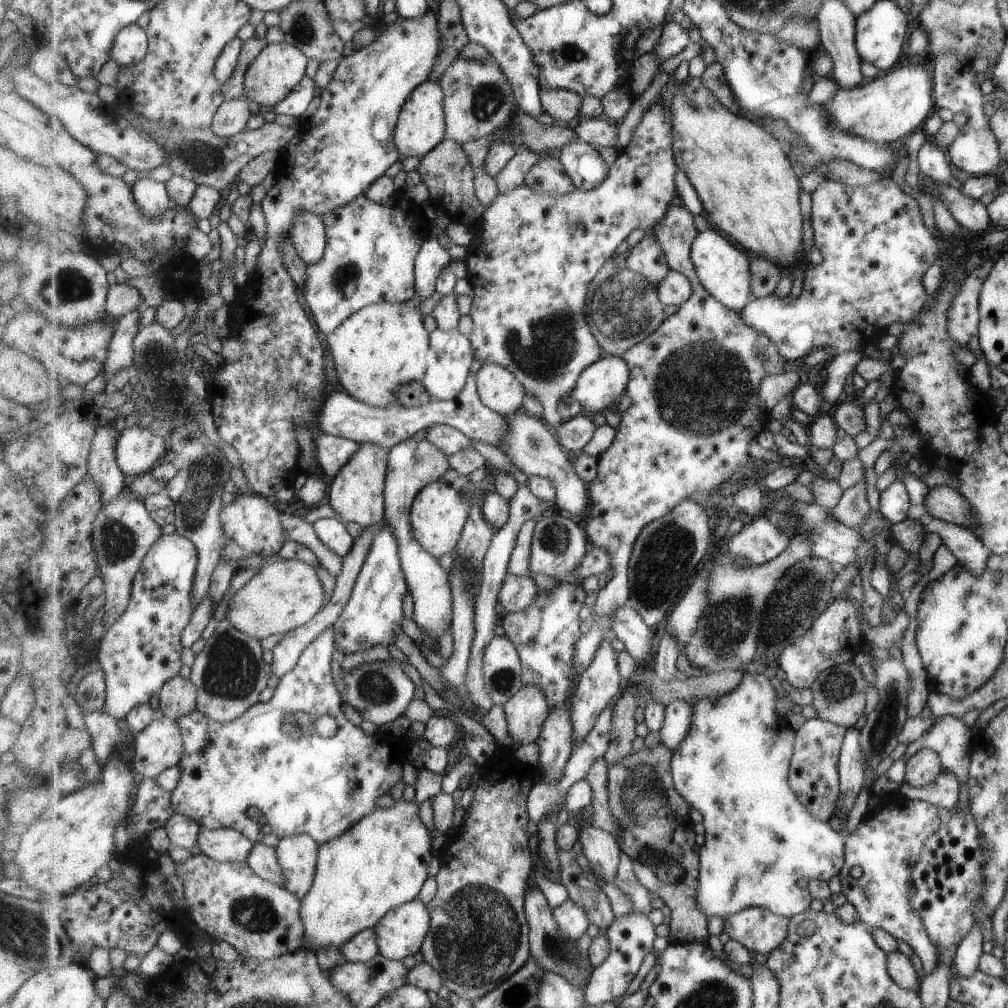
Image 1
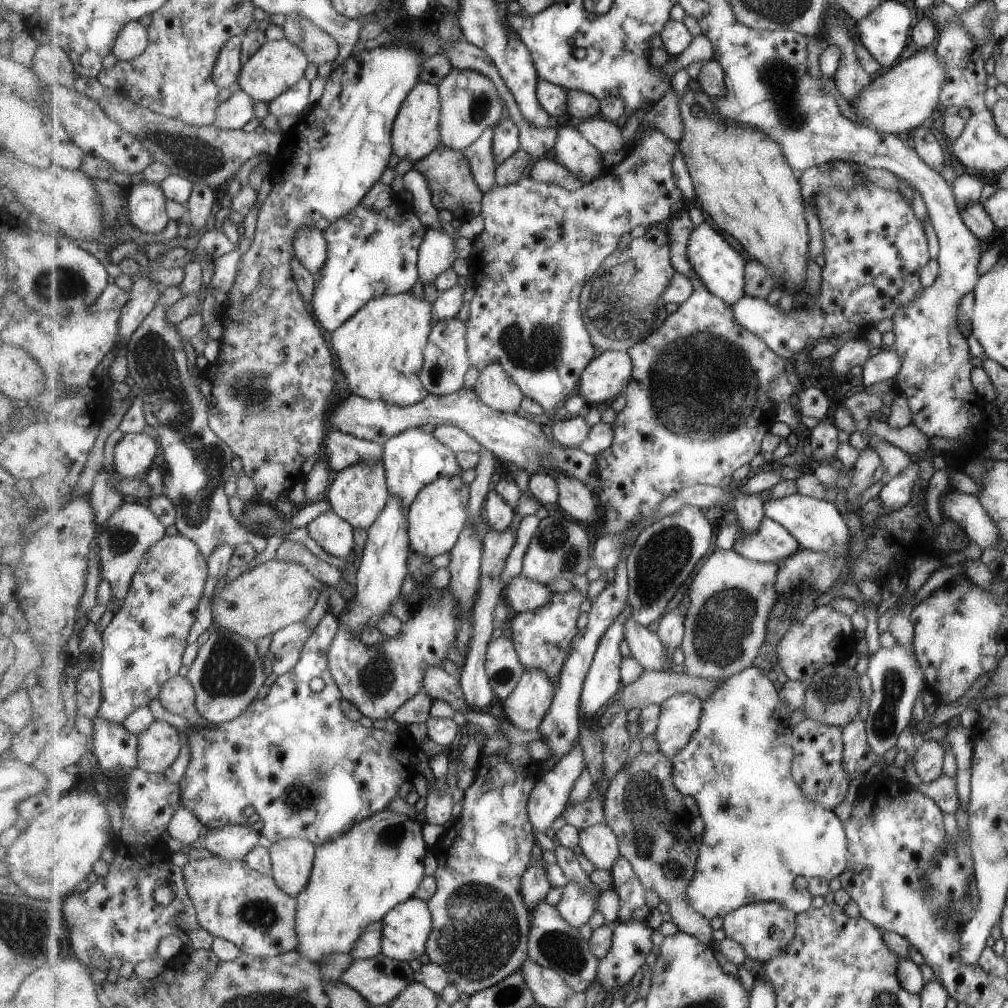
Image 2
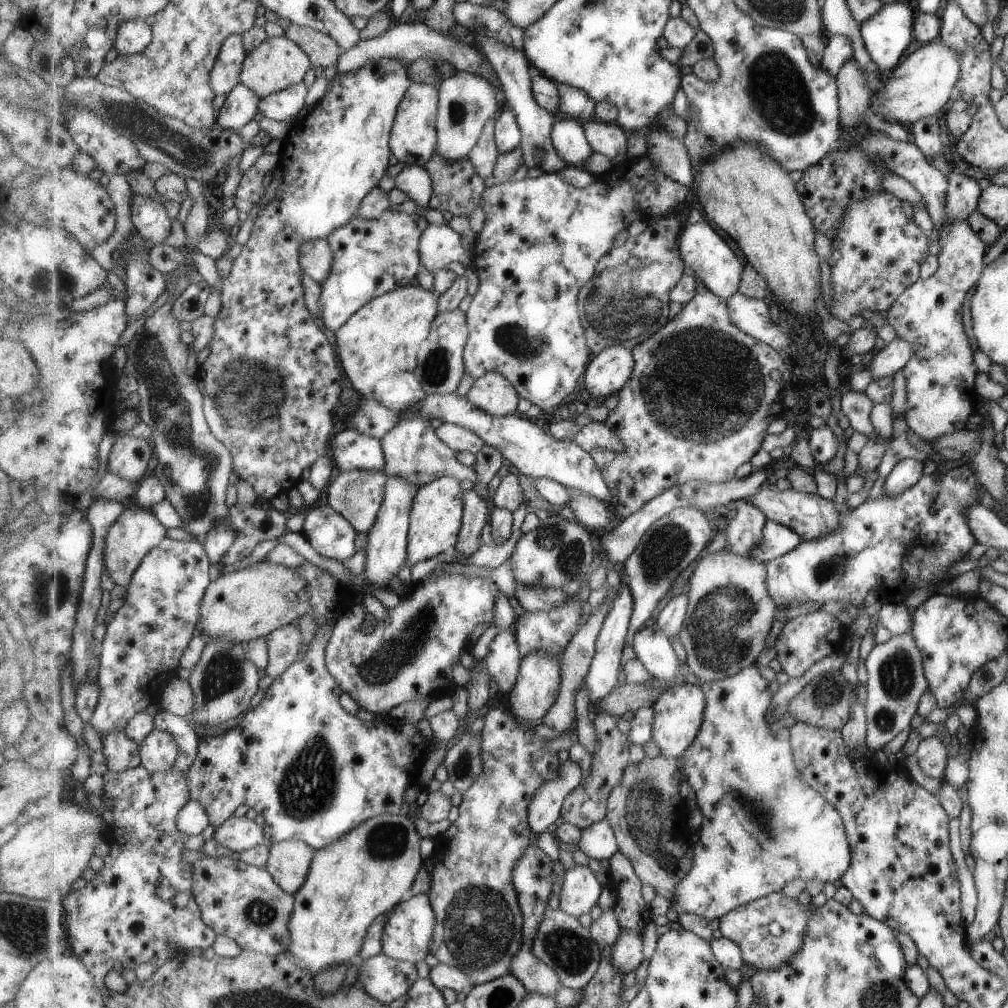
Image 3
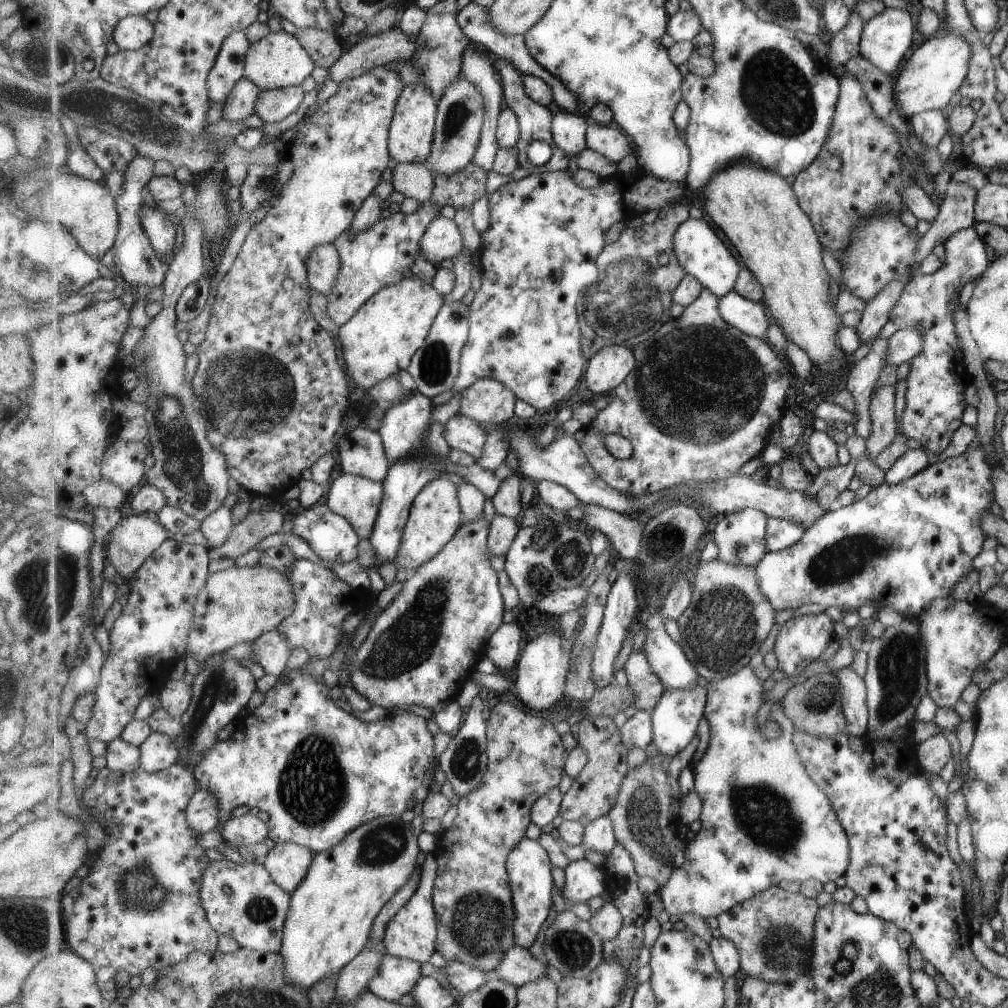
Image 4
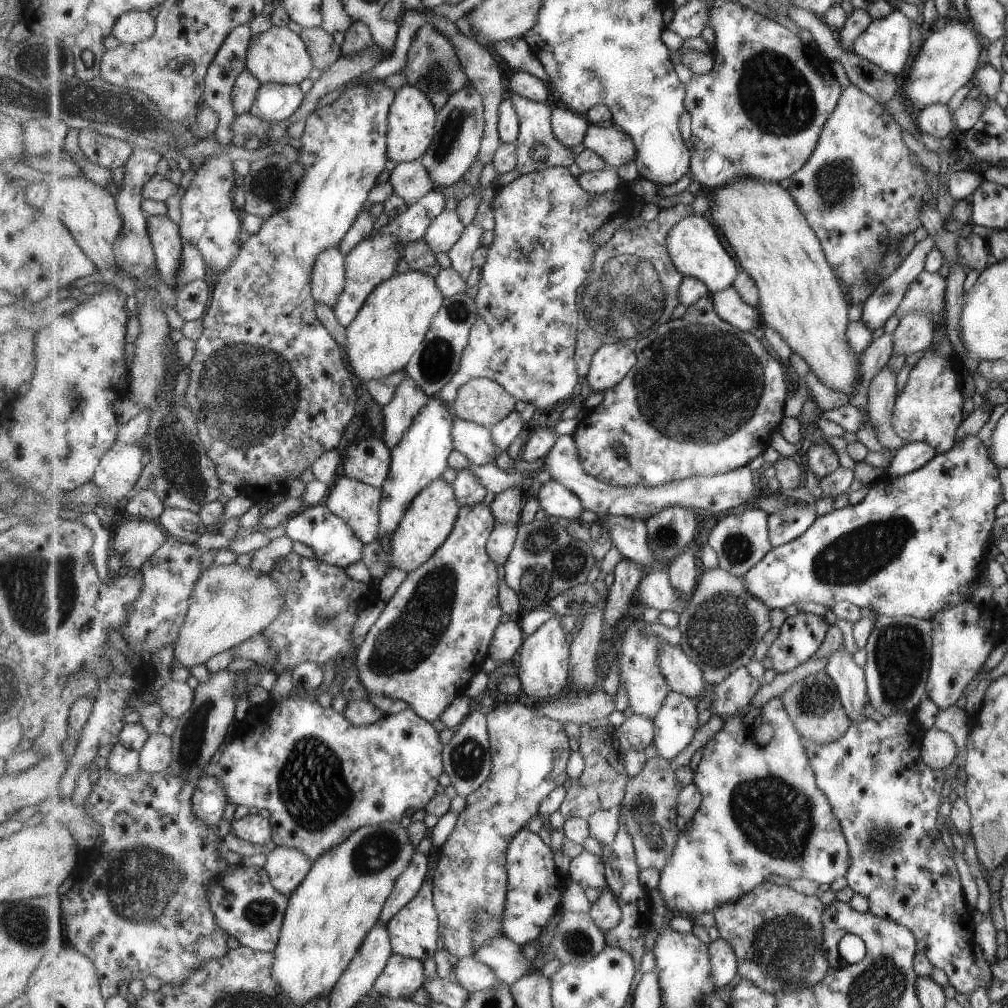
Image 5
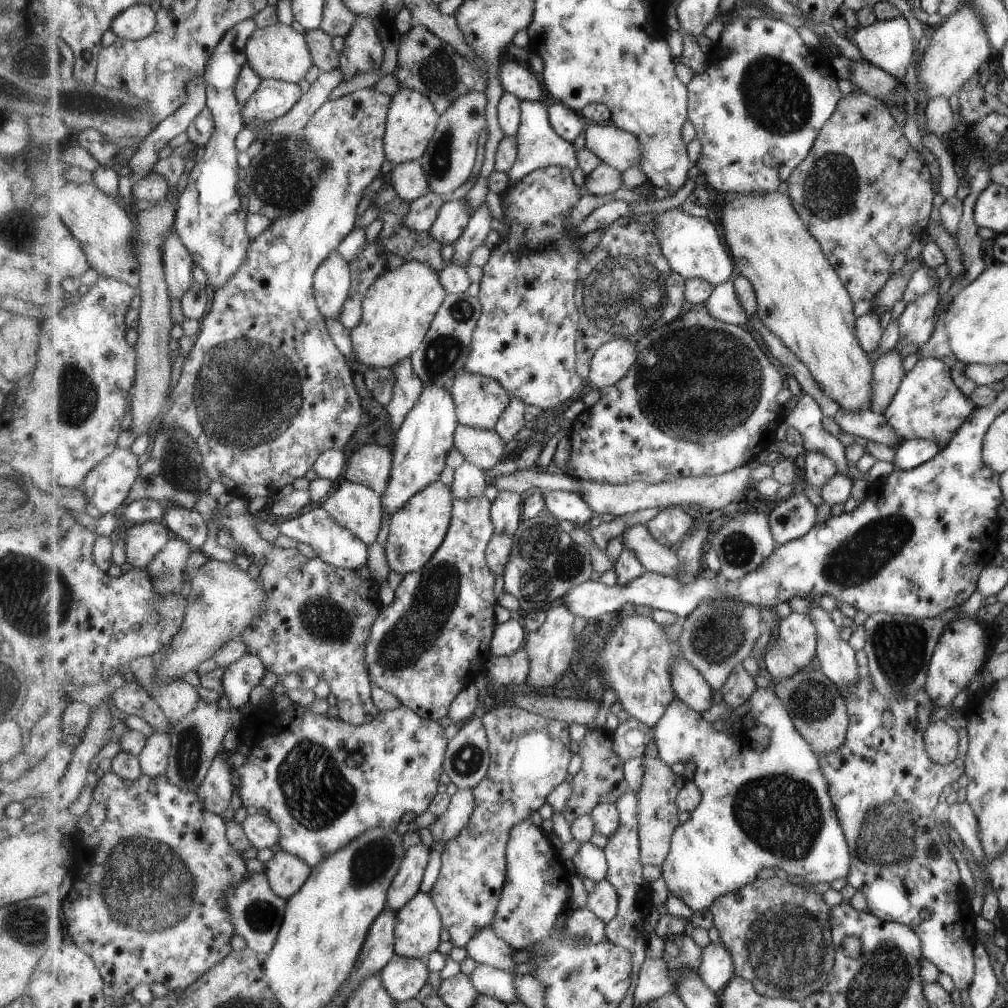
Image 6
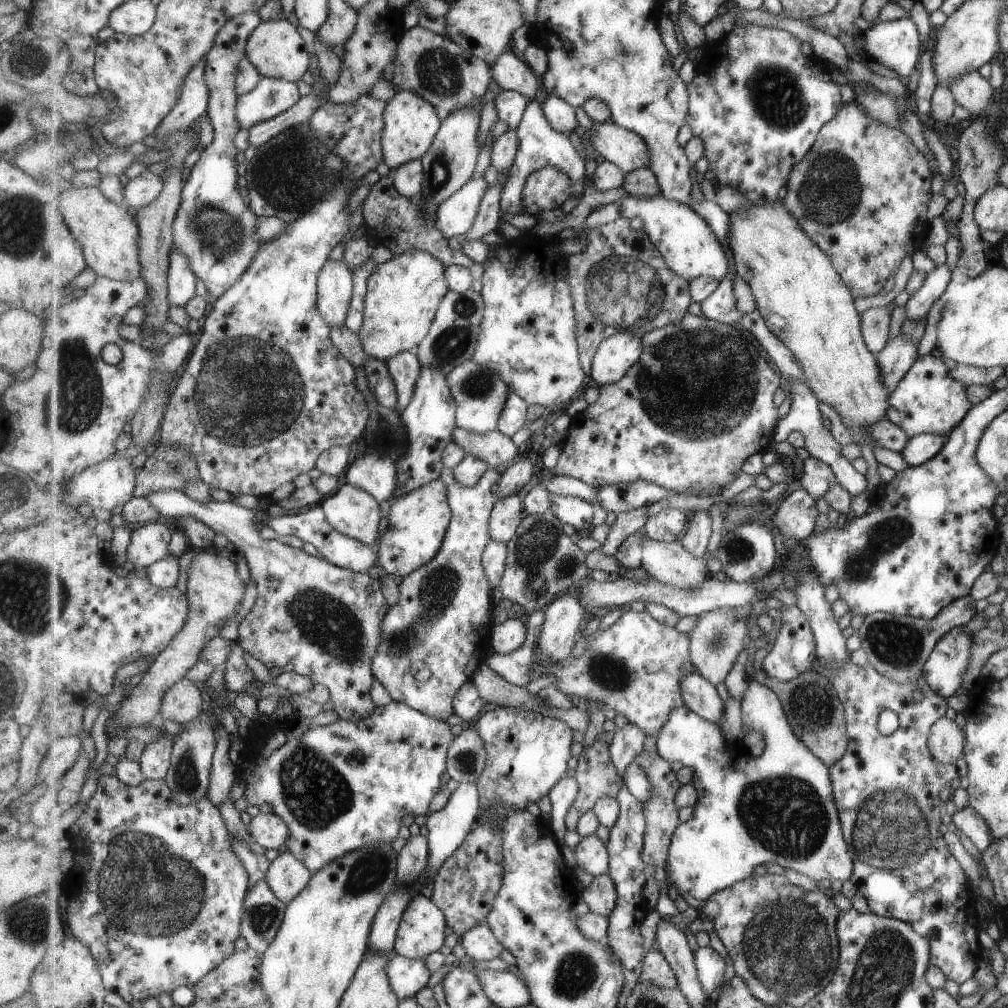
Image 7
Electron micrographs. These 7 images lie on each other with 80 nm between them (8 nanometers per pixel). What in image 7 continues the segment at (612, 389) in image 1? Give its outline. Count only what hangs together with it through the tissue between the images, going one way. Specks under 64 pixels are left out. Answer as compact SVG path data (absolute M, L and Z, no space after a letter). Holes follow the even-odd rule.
M620 331L606 338L597 349L591 377L599 386L619 382L641 360L643 353L641 337Z

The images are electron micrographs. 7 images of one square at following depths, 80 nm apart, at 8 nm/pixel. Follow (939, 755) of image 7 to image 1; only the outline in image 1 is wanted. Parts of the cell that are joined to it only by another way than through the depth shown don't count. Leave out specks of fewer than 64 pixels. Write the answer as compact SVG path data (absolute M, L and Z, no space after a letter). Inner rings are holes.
M919 749L905 761L903 773L898 779L910 787L921 788L929 784L941 770L943 768L936 752Z

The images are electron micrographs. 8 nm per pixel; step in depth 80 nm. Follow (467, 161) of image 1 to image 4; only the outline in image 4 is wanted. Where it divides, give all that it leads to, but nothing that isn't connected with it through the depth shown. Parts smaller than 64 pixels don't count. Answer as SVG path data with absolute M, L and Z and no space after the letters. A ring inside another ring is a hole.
M472 162L451 176L437 175L434 181L433 200L440 208L451 206L454 210L458 211L463 207L471 207L475 200L479 200L479 198L483 198L483 196L488 194L487 188L485 188L485 184L487 184L487 171Z

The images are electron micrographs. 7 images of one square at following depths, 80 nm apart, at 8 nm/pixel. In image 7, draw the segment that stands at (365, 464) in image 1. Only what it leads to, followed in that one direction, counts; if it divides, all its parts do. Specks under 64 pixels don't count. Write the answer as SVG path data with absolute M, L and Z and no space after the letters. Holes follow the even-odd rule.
M344 482L337 492L323 499L321 505L328 521L339 532L368 545L382 536L386 523L379 501L369 491Z

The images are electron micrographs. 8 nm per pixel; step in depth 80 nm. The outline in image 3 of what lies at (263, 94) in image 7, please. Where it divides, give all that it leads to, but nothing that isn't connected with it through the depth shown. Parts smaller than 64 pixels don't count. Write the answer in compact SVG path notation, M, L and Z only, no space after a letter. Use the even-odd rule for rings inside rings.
M299 83L265 97L260 102L260 116L288 122L299 114L303 106L307 106L307 92L309 88Z

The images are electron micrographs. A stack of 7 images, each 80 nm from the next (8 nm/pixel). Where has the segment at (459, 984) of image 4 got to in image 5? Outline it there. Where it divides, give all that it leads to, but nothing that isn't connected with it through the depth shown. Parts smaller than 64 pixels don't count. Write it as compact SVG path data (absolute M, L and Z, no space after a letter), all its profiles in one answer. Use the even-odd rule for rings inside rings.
M473 957L458 959L453 966L457 982L461 983L470 994L496 987L503 983L496 972L485 963Z

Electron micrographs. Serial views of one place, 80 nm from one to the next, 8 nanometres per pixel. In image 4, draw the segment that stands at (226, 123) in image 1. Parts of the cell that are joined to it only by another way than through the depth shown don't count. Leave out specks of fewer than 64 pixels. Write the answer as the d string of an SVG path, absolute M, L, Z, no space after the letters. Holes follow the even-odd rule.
M244 76L227 97L223 119L241 122L245 118L256 116L257 101L261 93L260 86Z

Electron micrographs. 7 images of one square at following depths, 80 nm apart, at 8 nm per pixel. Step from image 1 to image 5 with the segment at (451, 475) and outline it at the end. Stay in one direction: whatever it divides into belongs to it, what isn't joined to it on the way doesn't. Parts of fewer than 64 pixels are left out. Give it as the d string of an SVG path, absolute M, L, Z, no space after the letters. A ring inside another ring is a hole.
M442 477L424 488L421 494L413 499L412 505L391 538L389 557L393 566L409 573L425 564L436 550L445 544L453 529L456 528L457 519L460 517L460 507L454 486Z

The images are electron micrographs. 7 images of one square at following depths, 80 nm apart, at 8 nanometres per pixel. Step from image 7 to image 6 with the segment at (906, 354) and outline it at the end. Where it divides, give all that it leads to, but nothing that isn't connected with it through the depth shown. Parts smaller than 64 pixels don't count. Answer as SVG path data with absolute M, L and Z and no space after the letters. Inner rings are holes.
M899 347L884 352L872 364L872 402L870 411L884 414L884 408L891 402L893 395L897 392L899 383L903 378L901 358L899 358Z

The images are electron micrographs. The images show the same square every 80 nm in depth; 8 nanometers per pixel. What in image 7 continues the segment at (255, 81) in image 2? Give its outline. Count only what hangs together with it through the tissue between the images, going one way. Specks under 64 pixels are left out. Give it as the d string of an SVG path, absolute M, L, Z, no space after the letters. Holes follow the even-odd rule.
M287 18L262 21L251 33L246 46L246 57L260 70L263 77L275 77L299 82L312 64L312 46Z

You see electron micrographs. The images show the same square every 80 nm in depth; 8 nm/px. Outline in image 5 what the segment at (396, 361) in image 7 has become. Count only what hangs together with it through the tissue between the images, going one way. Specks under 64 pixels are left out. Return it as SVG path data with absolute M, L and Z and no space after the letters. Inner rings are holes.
M406 370L401 372L404 374L403 382L398 386L393 400L383 407L383 424L385 427L382 439L391 452L402 443L405 433L413 426L414 418L420 414L423 407L427 406L430 399L430 396L412 379Z

